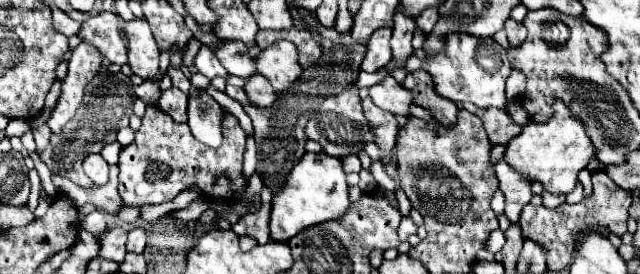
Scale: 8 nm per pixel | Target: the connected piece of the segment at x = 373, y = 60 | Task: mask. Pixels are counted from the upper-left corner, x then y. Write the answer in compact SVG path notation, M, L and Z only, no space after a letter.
M379 29L379 31L375 31L375 35L371 35L371 39L367 43L367 55L361 63L363 71L375 73L391 61L391 45L389 45L391 33L393 33L391 29Z

